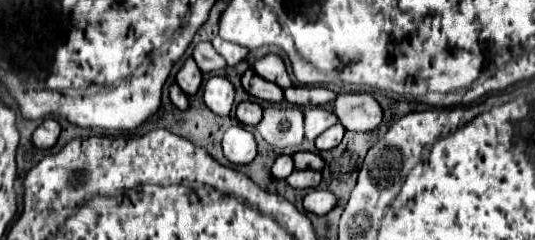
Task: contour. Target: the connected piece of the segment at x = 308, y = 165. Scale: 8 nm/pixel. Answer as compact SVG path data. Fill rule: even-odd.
M297 151L293 155L295 161L295 169L315 169L321 171L323 169L323 159L317 153L309 153L309 151Z

